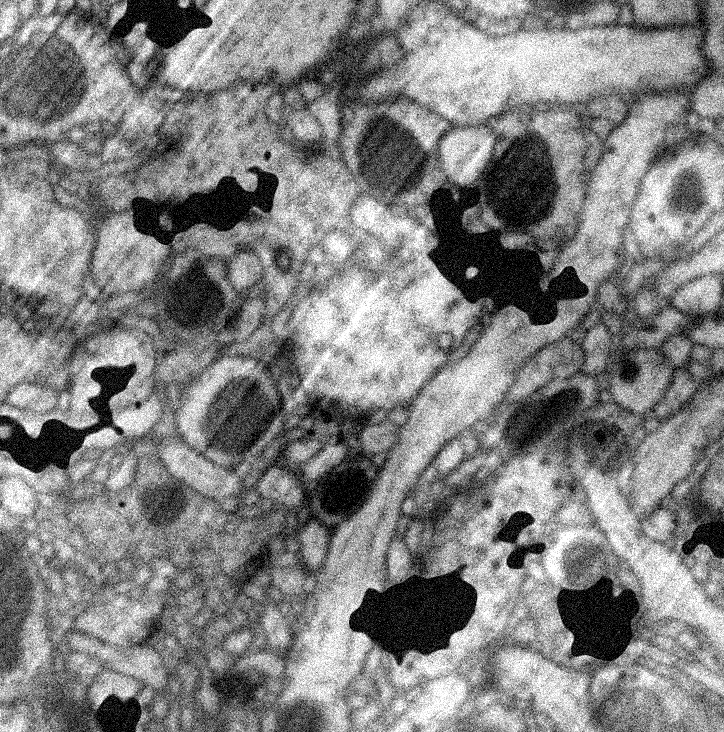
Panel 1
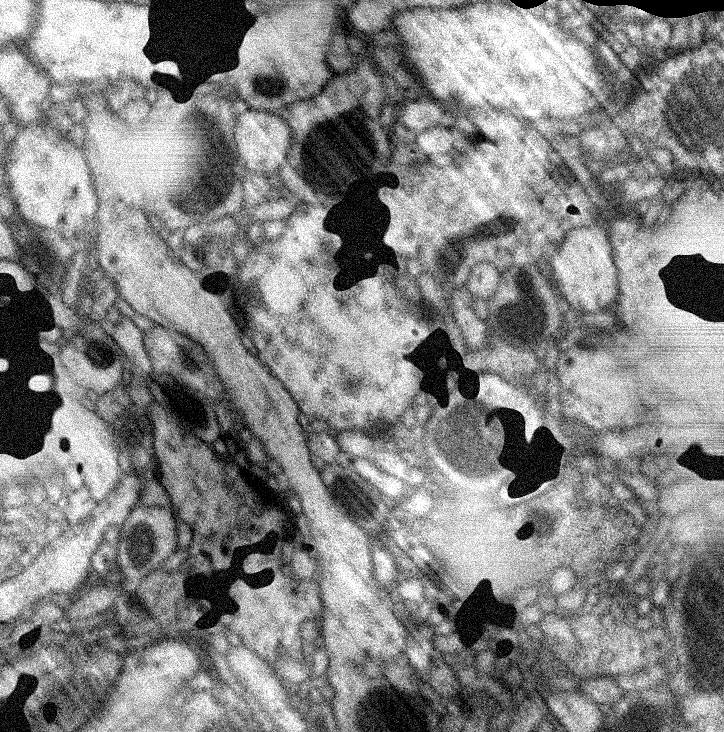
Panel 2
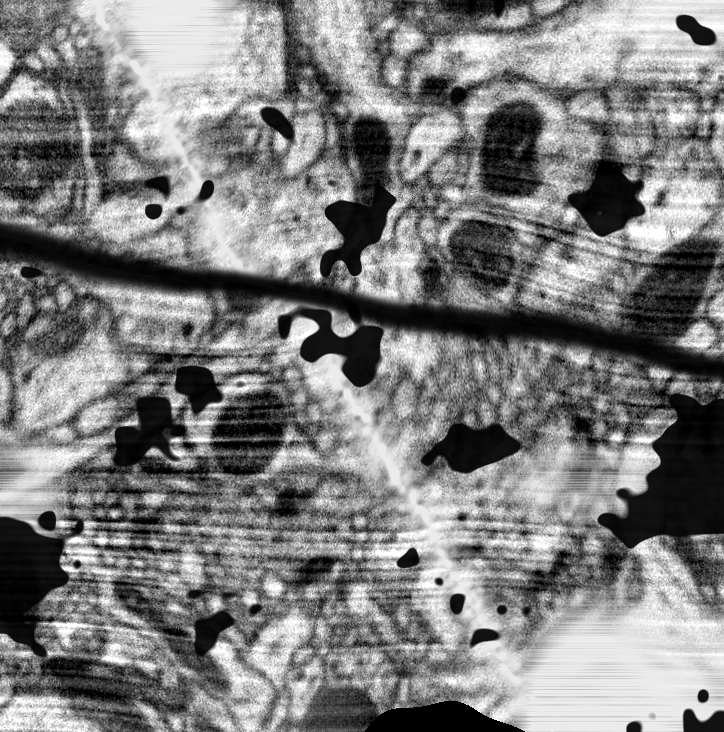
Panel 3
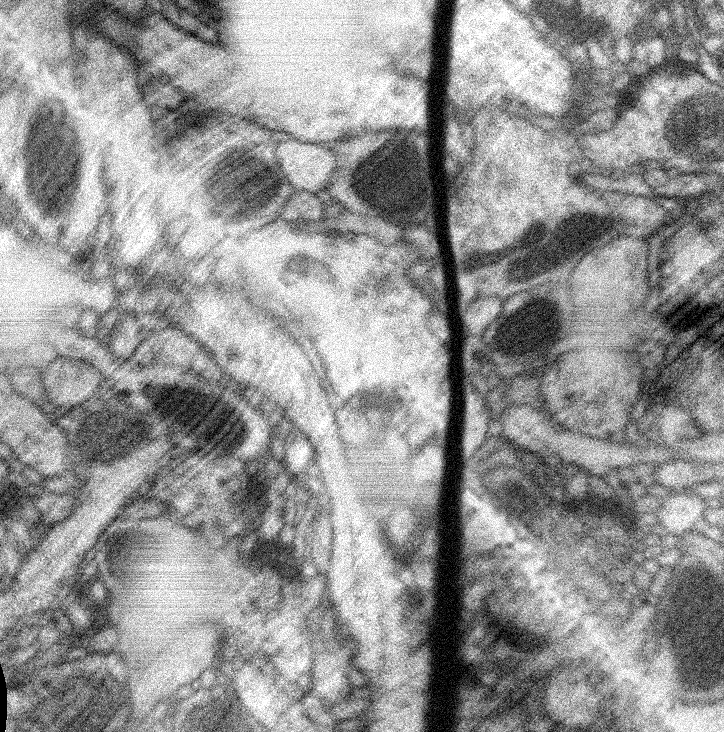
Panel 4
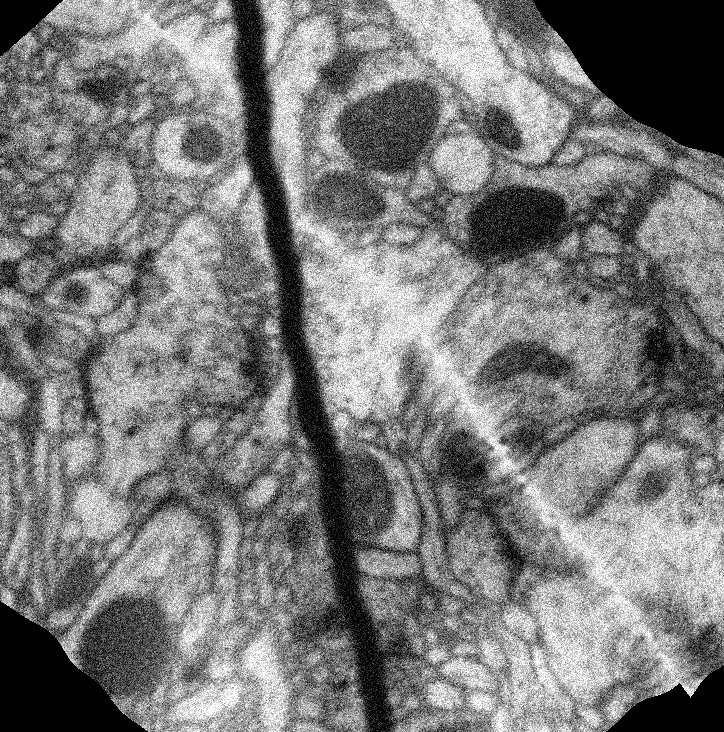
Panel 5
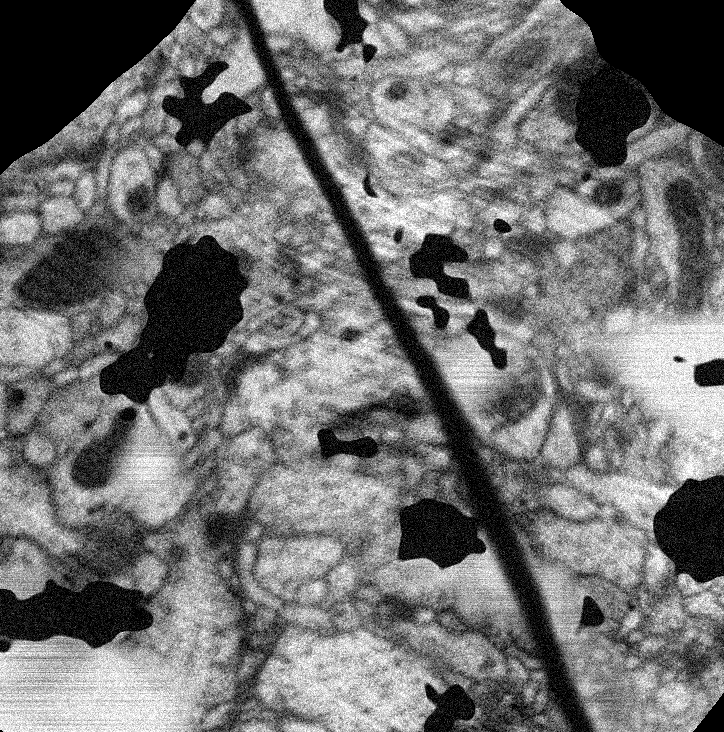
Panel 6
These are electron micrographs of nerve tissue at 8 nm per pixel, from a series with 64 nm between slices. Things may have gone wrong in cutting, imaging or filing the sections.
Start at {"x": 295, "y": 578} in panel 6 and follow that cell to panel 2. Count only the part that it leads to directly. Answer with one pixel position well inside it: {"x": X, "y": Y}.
{"x": 418, "y": 116}

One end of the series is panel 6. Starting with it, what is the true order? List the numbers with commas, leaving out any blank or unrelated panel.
6, 3, 5, 2, 1, 4

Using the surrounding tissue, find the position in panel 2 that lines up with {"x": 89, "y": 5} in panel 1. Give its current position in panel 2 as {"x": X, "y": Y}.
{"x": 671, "y": 31}

